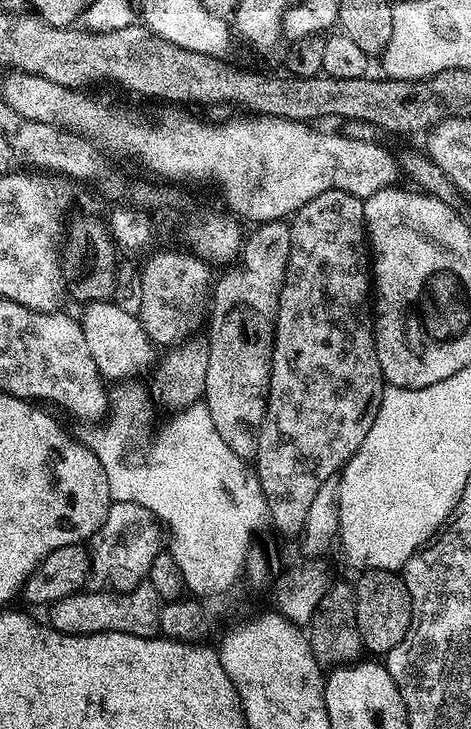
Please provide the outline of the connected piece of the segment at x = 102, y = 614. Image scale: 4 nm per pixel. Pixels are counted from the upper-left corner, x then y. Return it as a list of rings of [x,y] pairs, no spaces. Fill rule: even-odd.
[[[140,582],[137,588],[129,592],[91,592],[85,590],[76,592],[61,600],[47,605],[47,623],[62,634],[71,636],[93,636],[99,632],[121,632],[122,634],[134,634],[138,638],[156,636],[160,631],[158,626],[158,614],[161,606],[160,595],[154,586],[146,582]]]

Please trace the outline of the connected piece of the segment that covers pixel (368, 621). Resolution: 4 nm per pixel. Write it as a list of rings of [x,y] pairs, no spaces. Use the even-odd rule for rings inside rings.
[[[369,568],[361,571],[357,576],[360,577],[354,580],[354,595],[356,598],[356,621],[358,622],[360,643],[365,653],[373,652],[376,655],[373,657],[376,658],[387,657],[388,652],[394,650],[394,646],[398,646],[398,642],[402,642],[402,638],[406,638],[406,634],[412,628],[410,590],[406,590],[406,582],[400,572]]]

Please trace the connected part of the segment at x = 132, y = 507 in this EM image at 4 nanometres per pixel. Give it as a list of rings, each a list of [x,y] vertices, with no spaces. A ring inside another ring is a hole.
[[[113,502],[102,526],[98,526],[90,541],[92,576],[108,580],[115,572],[147,573],[150,562],[158,558],[165,544],[162,525],[153,512],[146,510],[146,506],[138,506],[138,502]]]

